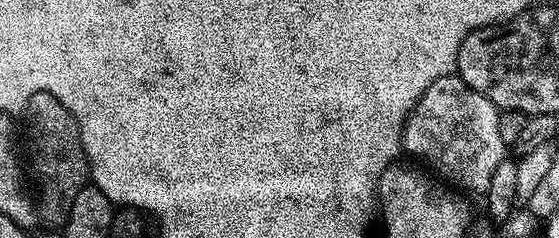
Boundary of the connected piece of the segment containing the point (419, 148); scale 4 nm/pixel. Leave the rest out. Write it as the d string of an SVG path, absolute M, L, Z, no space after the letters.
M459 76L439 78L426 88L409 114L404 124L403 149L416 158L425 158L440 166L445 174L443 177L453 187L484 196L490 188L494 170L506 159L506 147L498 133L499 115L496 105L486 100L482 92L474 92L474 88Z

